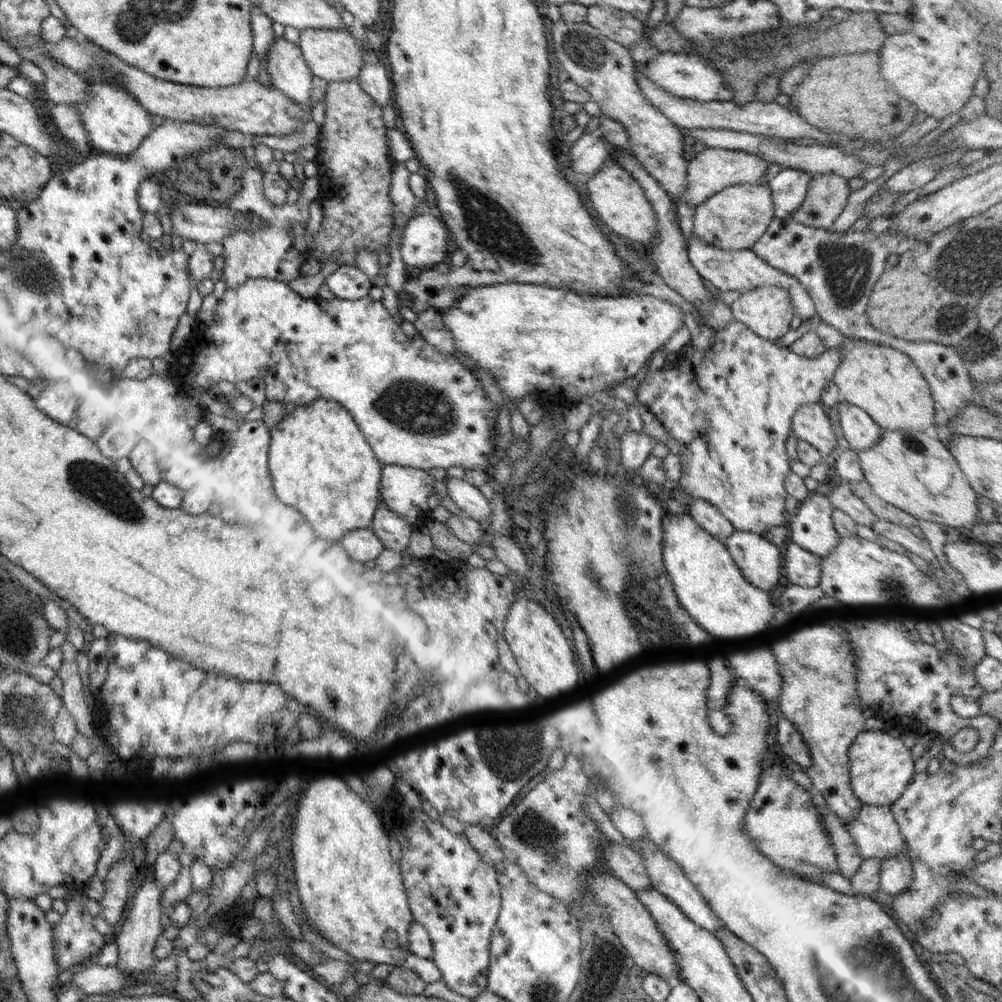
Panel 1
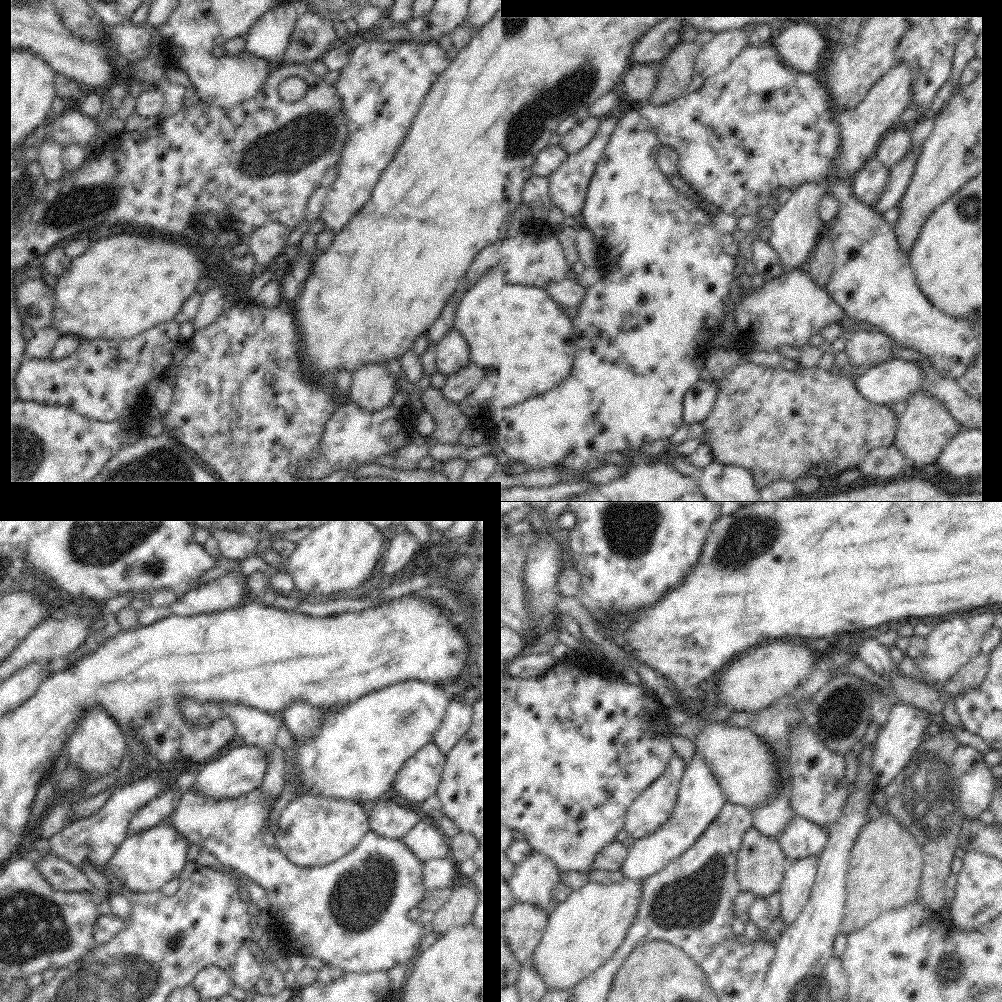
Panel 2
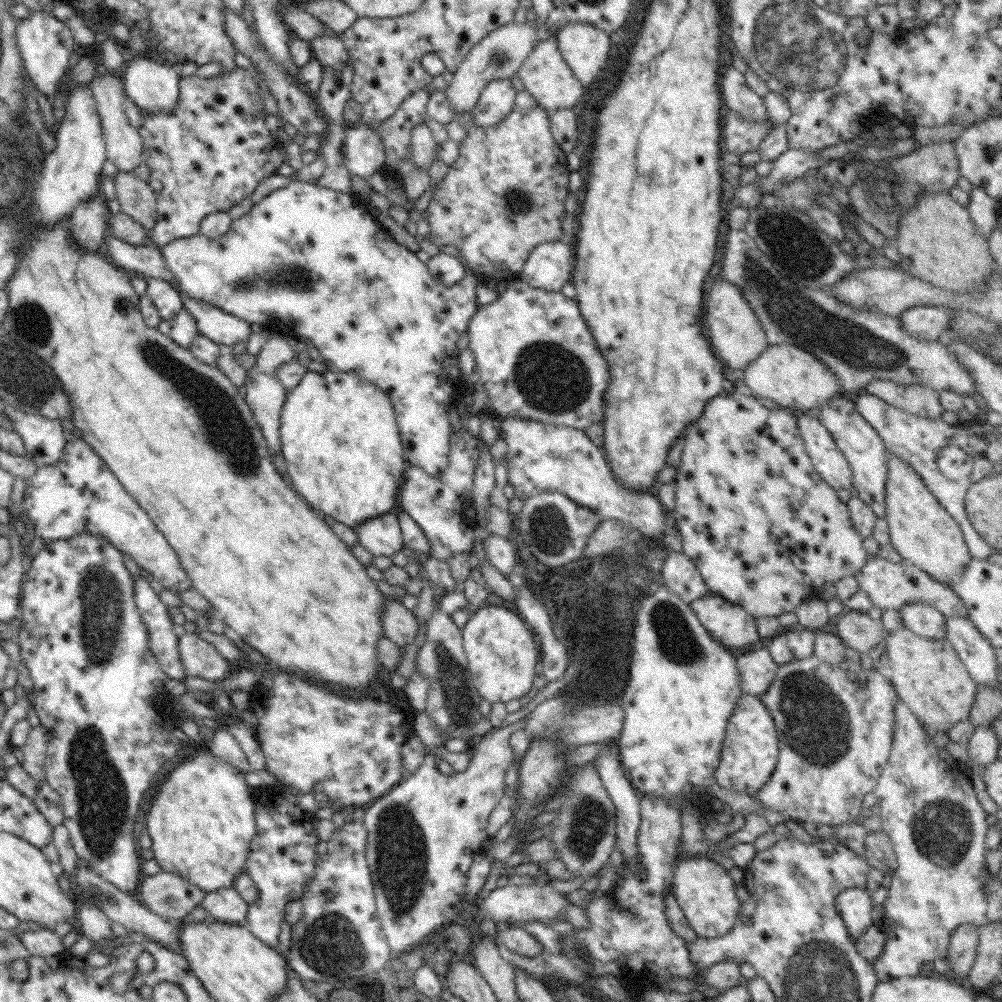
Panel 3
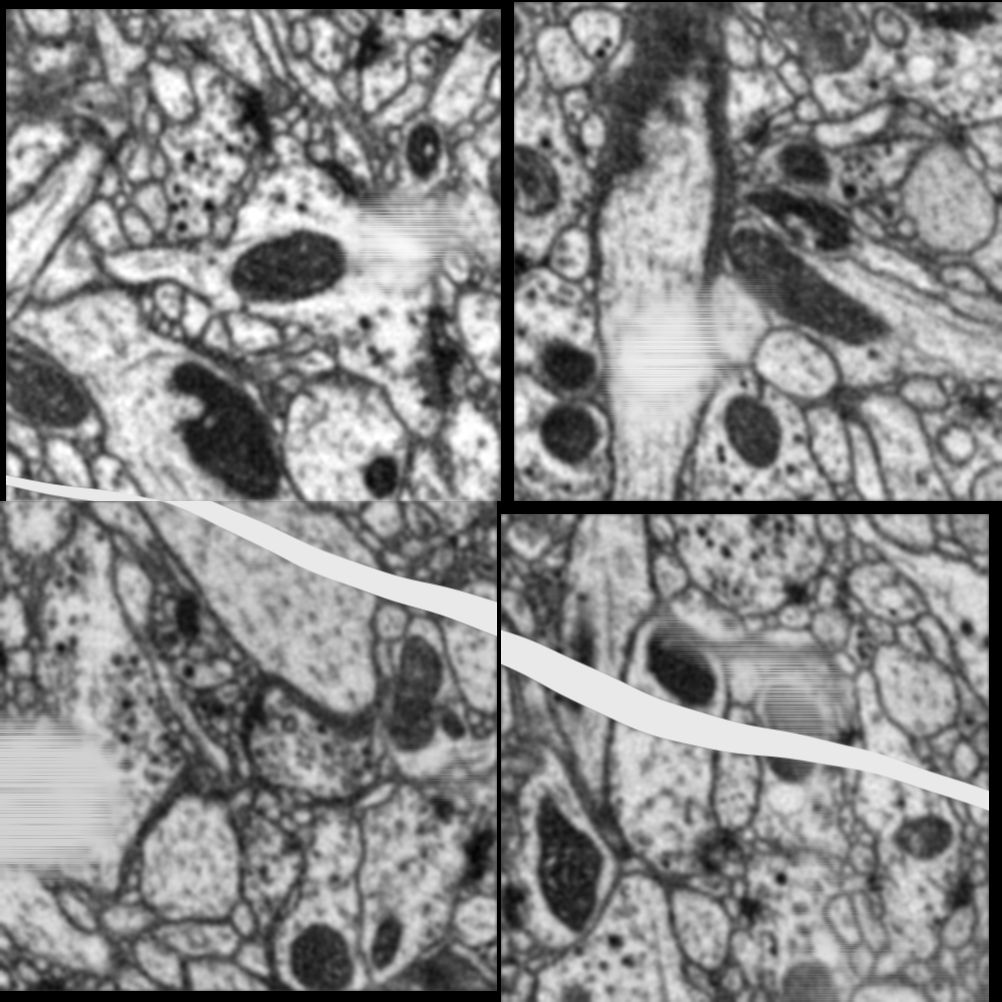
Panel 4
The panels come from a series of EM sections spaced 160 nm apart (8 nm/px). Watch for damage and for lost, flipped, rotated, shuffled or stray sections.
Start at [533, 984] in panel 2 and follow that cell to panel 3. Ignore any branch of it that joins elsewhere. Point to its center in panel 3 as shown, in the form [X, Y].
[890, 584]

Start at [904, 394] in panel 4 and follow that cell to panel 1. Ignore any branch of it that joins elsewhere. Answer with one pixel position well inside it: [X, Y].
[826, 199]

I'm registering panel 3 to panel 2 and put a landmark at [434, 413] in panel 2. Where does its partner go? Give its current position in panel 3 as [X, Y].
[423, 563]

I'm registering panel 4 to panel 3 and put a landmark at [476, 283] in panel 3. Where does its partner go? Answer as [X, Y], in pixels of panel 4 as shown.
[490, 268]

